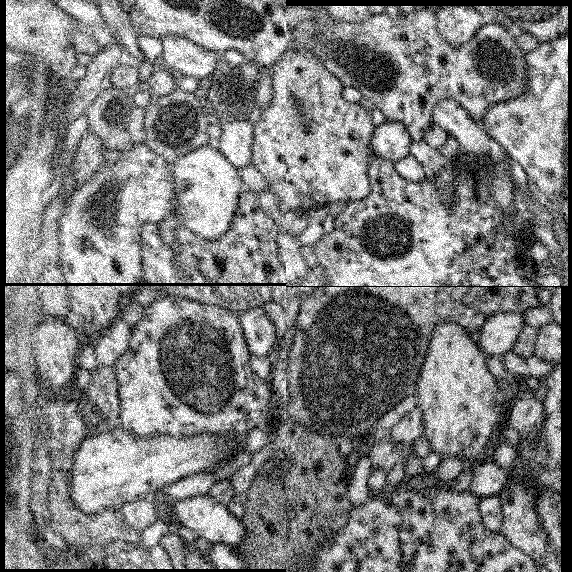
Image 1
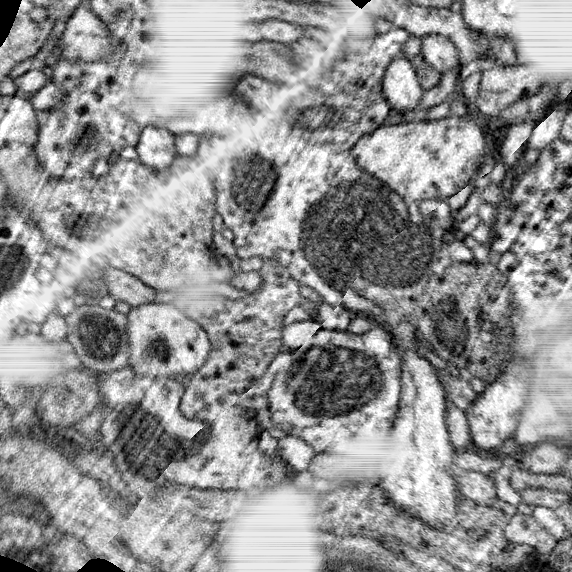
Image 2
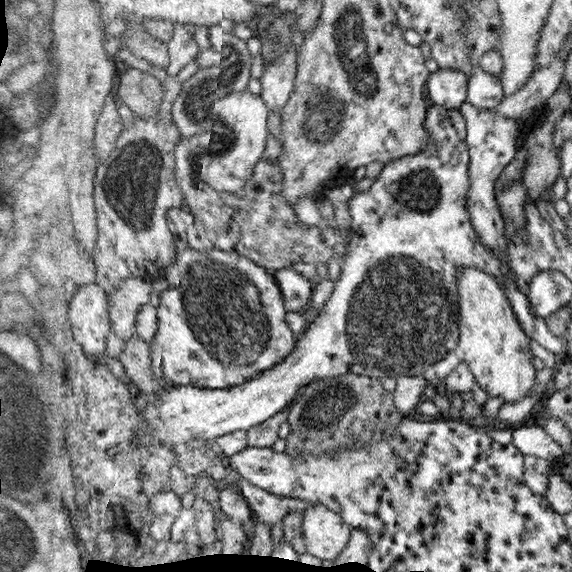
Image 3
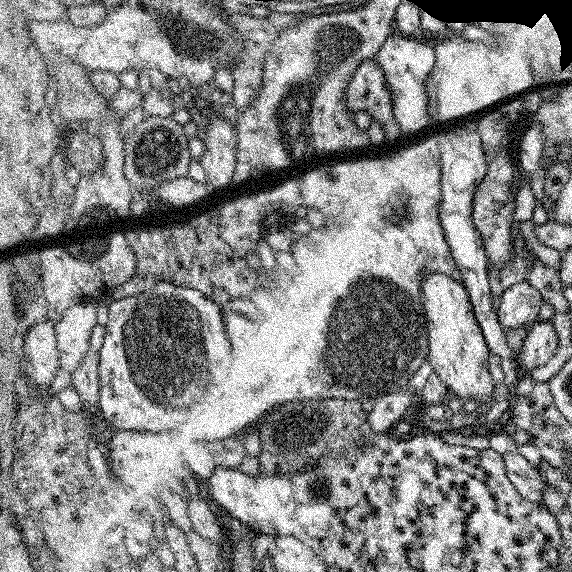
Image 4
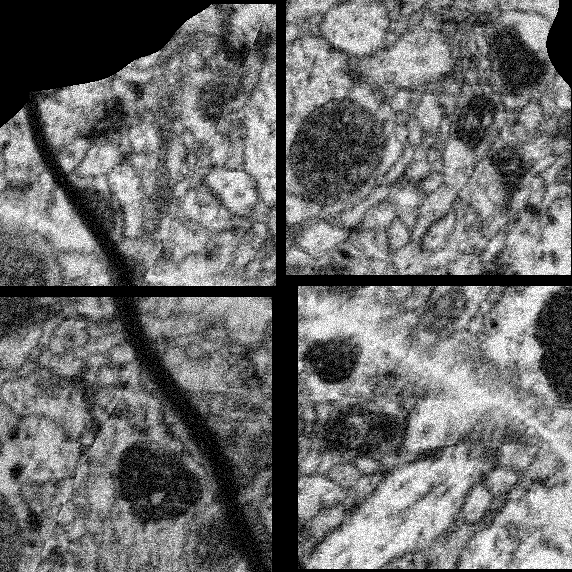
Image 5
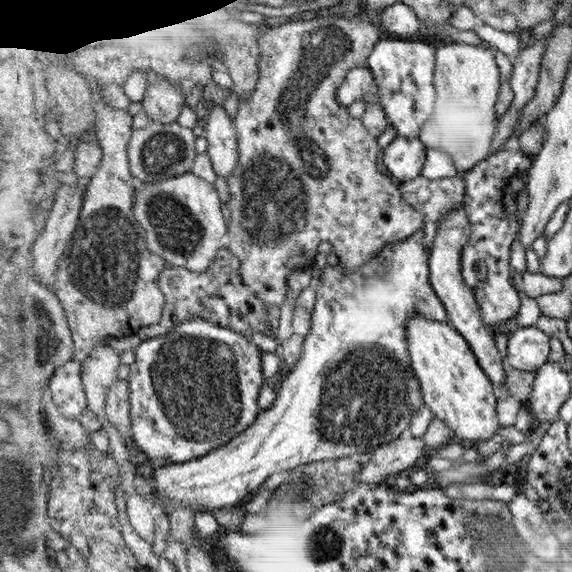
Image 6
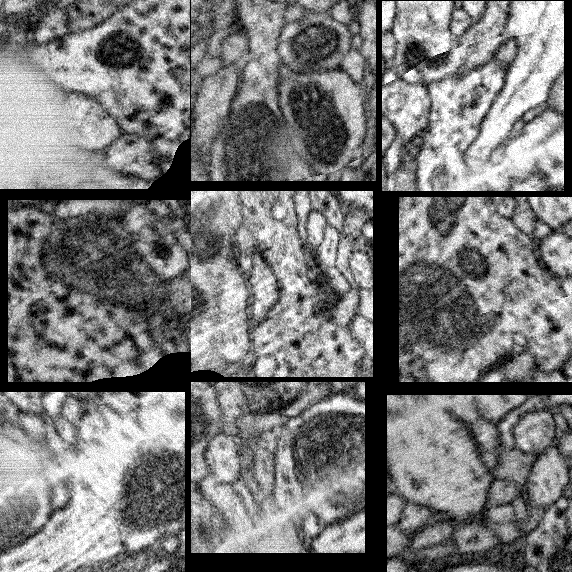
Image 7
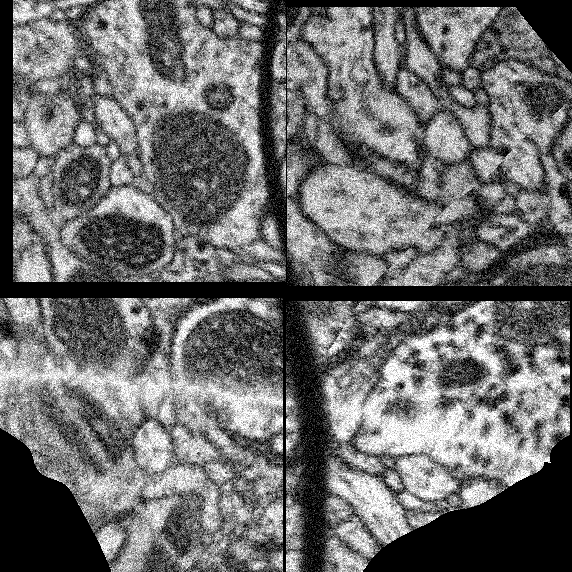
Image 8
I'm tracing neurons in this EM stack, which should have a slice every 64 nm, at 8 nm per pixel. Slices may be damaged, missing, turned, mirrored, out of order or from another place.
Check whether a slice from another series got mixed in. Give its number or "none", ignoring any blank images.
5

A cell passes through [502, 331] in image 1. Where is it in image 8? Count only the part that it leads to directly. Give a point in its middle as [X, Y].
[444, 137]

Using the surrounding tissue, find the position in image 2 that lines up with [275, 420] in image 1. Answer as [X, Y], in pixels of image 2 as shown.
[407, 328]

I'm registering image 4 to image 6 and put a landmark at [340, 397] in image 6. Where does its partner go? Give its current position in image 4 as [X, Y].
[353, 336]

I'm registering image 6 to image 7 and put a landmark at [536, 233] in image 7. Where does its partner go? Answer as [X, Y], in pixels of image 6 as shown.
[386, 136]

